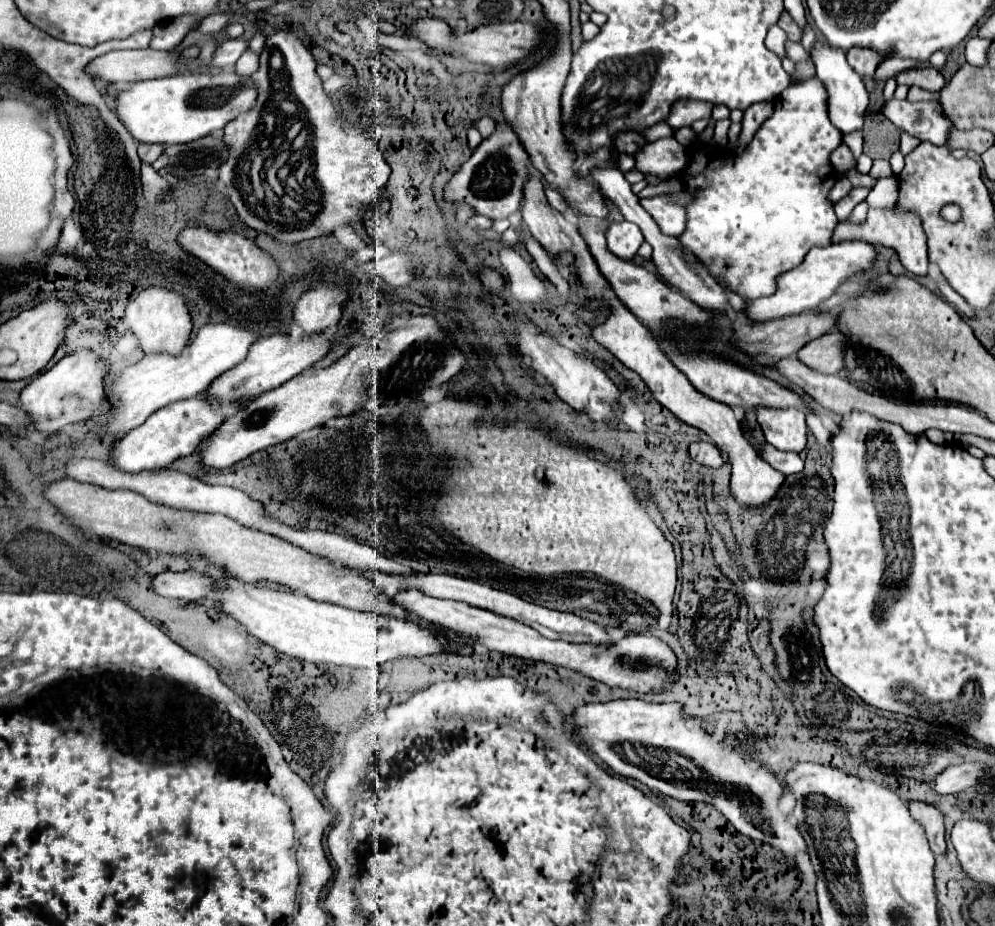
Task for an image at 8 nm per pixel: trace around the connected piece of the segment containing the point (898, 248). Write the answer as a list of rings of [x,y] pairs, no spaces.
[[[870,209],[868,217],[864,223],[854,225],[854,223],[838,223],[834,229],[832,241],[844,241],[844,239],[860,239],[868,243],[878,243],[878,245],[888,245],[892,247],[906,271],[914,275],[926,275],[928,269],[928,255],[926,255],[926,233],[922,229],[922,219],[912,213],[912,211],[898,211],[898,209]]]

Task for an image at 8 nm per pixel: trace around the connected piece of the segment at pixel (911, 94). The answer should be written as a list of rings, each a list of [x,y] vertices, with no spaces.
[[[910,87],[908,89],[908,97],[906,97],[908,101],[938,101],[939,102],[939,94],[938,93],[930,93],[930,91],[924,91],[924,89],[920,89],[920,87]]]

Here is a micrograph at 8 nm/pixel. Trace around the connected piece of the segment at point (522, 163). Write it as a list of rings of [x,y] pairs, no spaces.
[[[508,123],[498,125],[498,129],[486,137],[470,155],[470,159],[456,171],[456,175],[446,185],[444,197],[454,203],[470,203],[476,213],[486,215],[490,219],[504,219],[516,213],[522,205],[522,189],[526,179],[530,177],[528,171],[530,157],[526,155],[526,149],[516,139],[512,127]]]

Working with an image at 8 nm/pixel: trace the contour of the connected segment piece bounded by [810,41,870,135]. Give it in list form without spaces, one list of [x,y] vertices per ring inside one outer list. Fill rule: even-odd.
[[[816,41],[812,45],[812,51],[810,51],[810,57],[812,57],[812,63],[816,67],[816,75],[818,79],[826,85],[826,91],[828,91],[828,97],[830,97],[830,121],[846,135],[850,131],[856,131],[862,127],[864,123],[864,113],[868,109],[868,91],[860,79],[860,75],[856,75],[852,71],[852,67],[848,65],[846,61],[846,53],[842,49],[836,49],[836,47],[830,47],[828,43],[822,43],[822,41]]]

